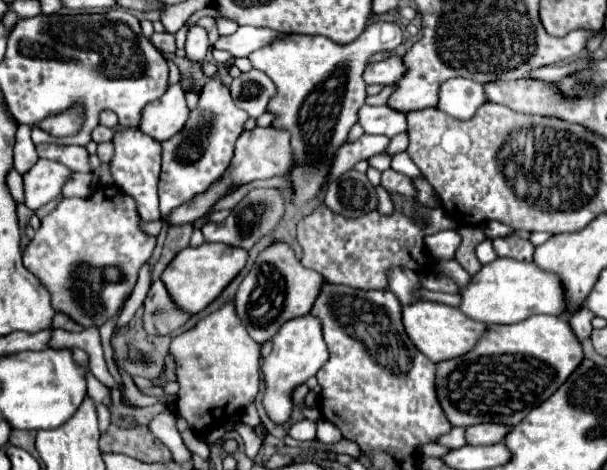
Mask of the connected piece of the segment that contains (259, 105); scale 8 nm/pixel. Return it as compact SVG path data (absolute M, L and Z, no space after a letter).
M250 70L250 72L242 72L238 78L232 80L230 92L232 92L234 104L238 108L248 110L248 114L256 118L260 116L258 110L266 112L268 102L276 94L276 86L264 72Z

